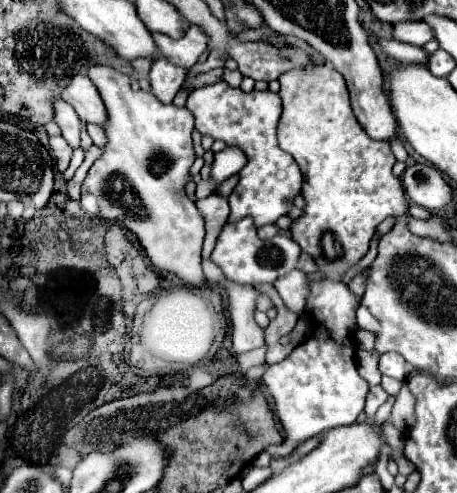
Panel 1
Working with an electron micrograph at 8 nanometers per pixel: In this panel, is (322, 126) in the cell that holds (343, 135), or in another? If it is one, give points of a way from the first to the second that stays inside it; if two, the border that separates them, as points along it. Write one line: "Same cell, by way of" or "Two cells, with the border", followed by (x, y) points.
Same cell, by way of (332, 129)

